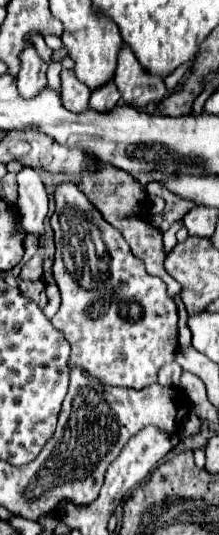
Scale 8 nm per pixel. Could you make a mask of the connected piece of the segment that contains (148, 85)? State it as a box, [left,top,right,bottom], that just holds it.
[115,43,167,107]

